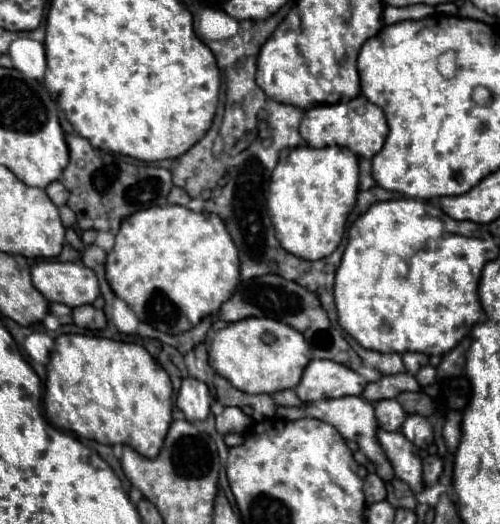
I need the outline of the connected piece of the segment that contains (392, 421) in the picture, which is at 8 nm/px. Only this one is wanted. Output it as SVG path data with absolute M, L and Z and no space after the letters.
M383 399L375 405L375 417L377 417L381 429L399 431L407 413L401 409L401 405L395 399Z

